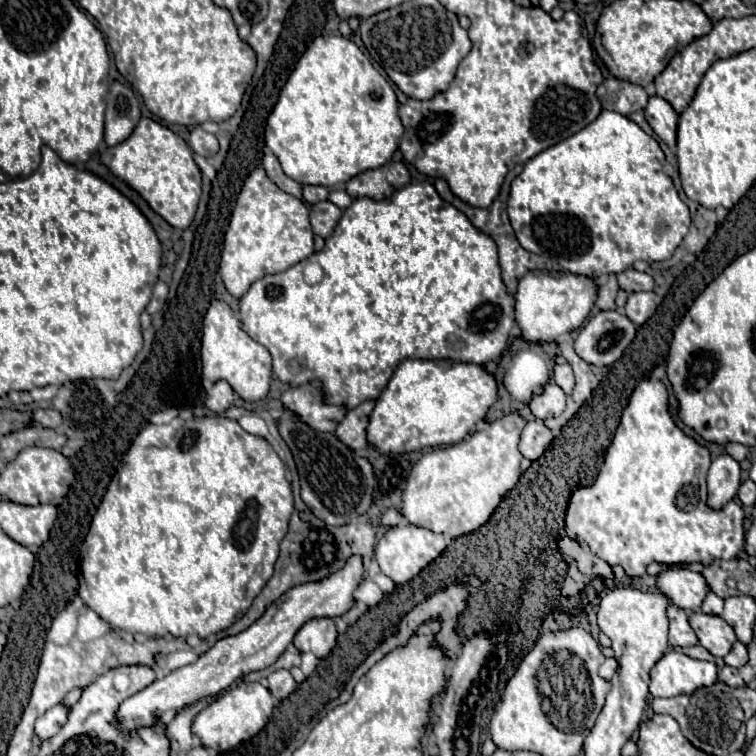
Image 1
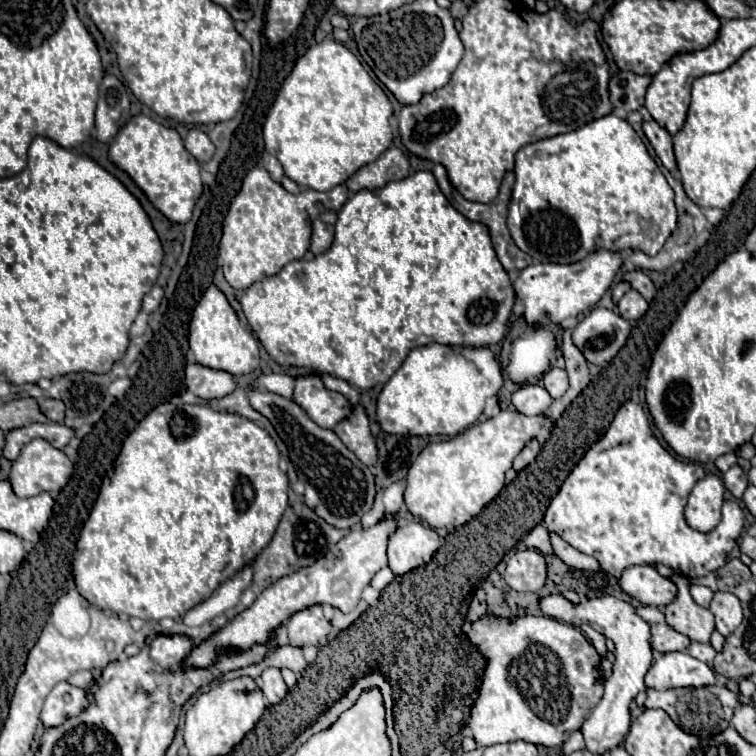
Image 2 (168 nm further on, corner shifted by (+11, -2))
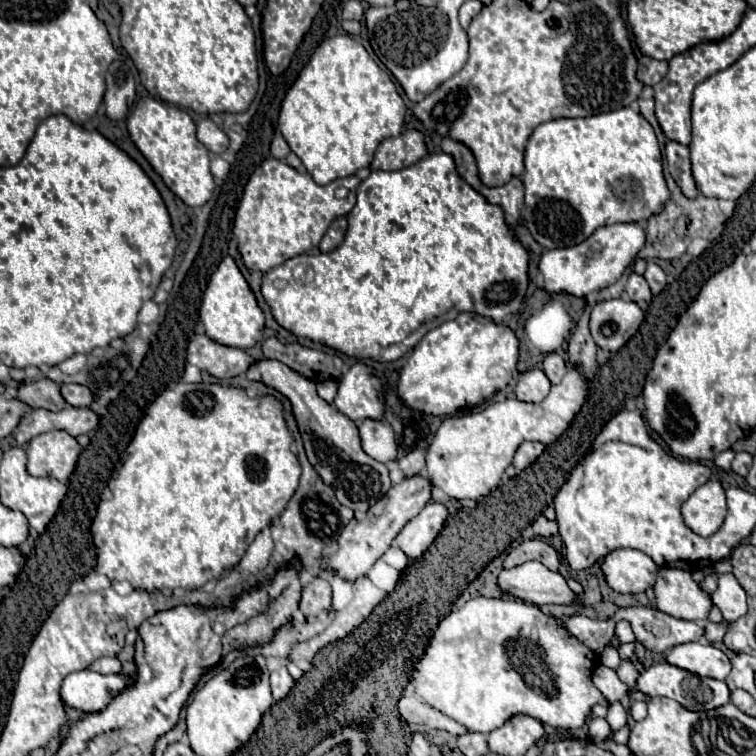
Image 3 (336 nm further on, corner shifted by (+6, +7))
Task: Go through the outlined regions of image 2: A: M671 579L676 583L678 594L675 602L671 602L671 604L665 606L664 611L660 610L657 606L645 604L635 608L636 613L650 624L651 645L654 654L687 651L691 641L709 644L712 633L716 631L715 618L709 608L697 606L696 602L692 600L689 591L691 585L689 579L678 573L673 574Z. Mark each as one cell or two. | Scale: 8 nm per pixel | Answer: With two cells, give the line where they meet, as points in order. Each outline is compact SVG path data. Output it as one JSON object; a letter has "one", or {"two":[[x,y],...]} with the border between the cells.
{"A":{"two":[[664,611],[665,621],[691,640]]}}

